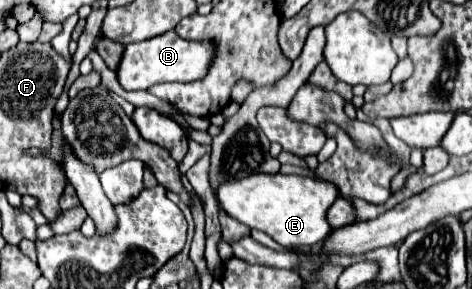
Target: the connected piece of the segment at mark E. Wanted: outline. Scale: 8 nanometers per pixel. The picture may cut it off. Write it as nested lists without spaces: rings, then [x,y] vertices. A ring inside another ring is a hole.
[[[251,174],[217,188],[217,200],[225,214],[241,224],[269,234],[285,248],[313,246],[321,242],[331,226],[325,220],[329,206],[337,198],[337,186],[297,174]]]

